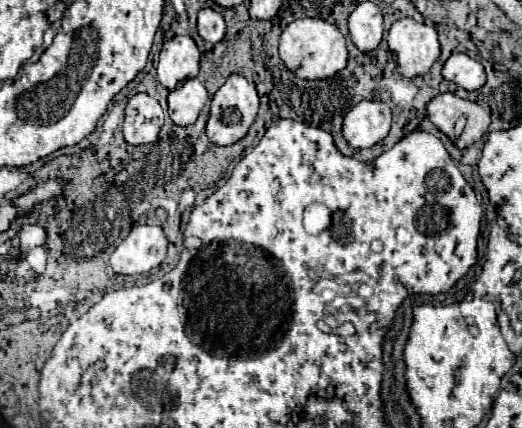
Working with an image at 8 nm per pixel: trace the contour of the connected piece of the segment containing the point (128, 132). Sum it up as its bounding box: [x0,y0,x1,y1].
[123,94,163,144]

